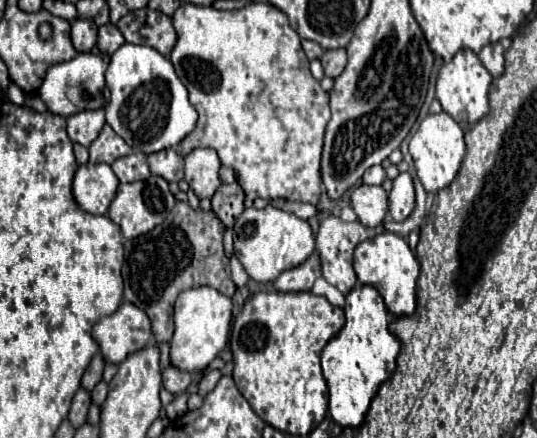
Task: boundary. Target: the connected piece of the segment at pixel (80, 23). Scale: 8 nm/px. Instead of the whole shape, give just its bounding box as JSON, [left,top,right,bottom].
[71,17,97,53]

